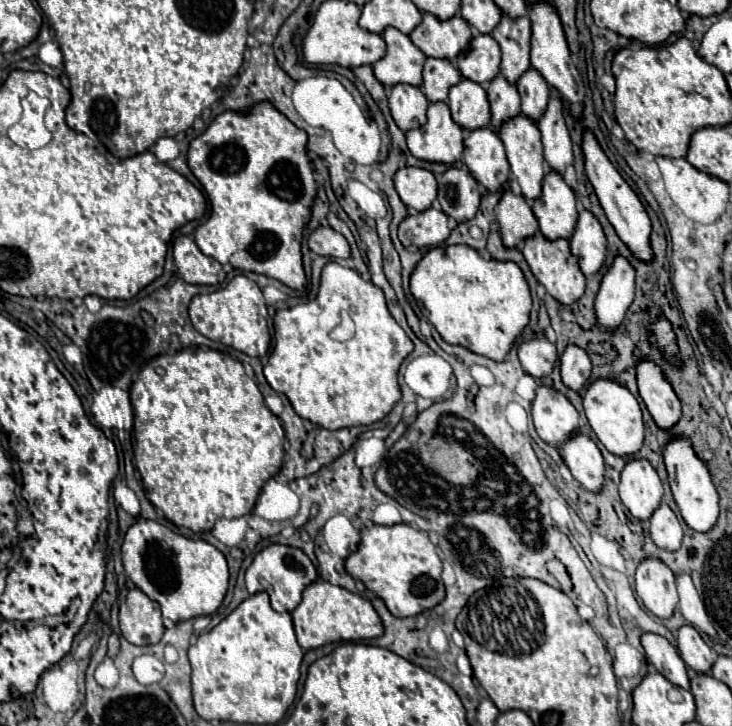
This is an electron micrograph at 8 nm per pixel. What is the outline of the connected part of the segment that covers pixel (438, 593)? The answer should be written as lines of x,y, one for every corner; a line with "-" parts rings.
371,524
363,528
359,550
345,560
345,570
355,580
361,580
367,590
375,592
397,618
417,616
423,610
435,608
445,598
445,586
441,580
443,562
437,548
427,538
427,532
415,530
407,524

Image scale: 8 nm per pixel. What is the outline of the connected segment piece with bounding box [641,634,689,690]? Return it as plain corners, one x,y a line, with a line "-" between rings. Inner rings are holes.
643,634
641,642
643,642
649,664
655,666
655,670
659,674
663,674
675,686
689,690
687,666
681,660
677,648
673,644
669,644
663,636
657,636
657,634

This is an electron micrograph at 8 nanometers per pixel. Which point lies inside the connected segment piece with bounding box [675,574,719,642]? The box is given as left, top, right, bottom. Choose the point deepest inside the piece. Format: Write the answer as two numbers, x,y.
691,606

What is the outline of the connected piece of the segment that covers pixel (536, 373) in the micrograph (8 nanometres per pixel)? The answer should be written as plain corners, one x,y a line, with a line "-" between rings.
531,338
519,346
519,360
523,370
533,378
543,378
553,372
553,366
557,362
557,350
555,344
551,344
547,338

